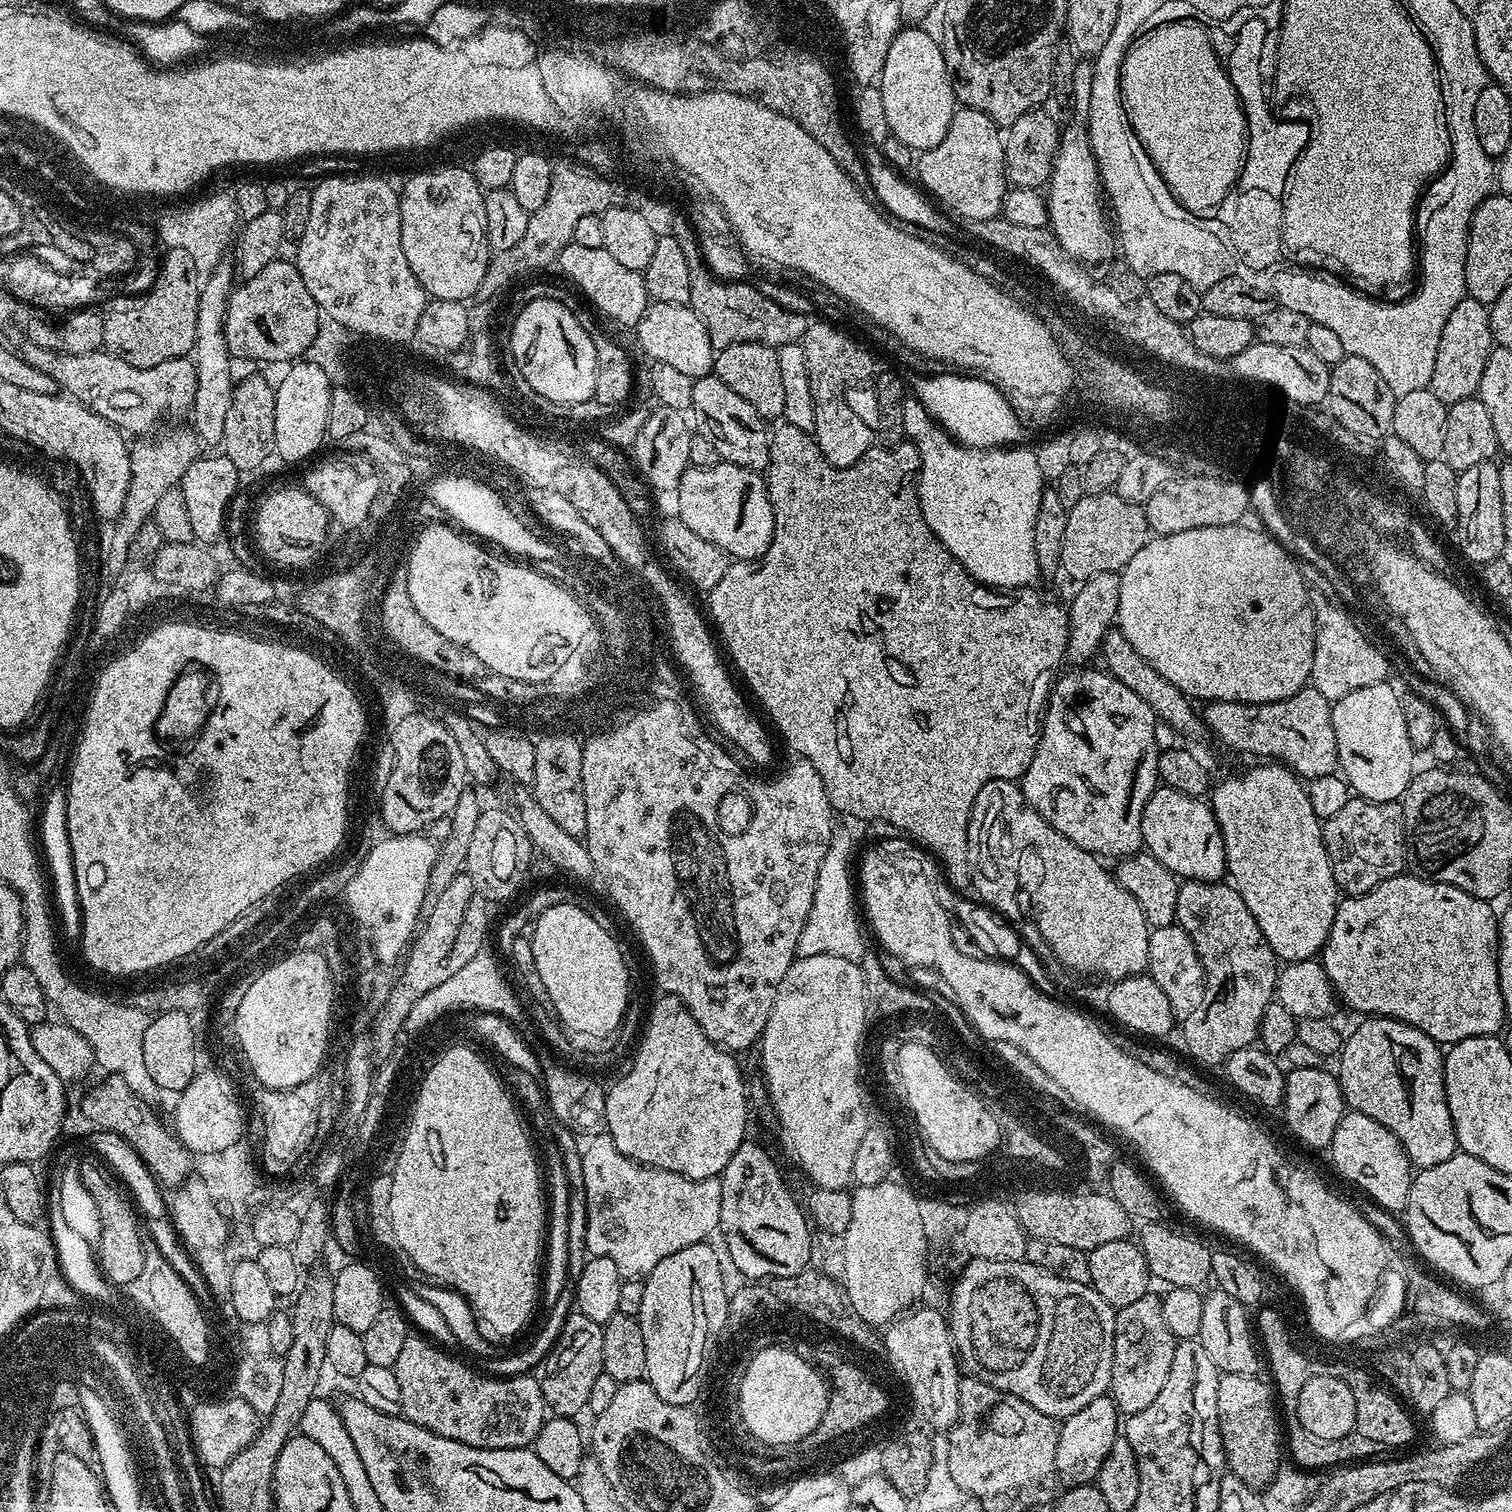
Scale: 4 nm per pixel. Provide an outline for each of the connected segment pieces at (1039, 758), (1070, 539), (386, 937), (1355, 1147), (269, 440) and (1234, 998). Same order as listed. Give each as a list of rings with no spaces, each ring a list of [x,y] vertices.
[[[1107,670],[1072,671],[1076,672],[1061,675],[1048,693],[1040,741],[1030,766],[1018,781],[1020,793],[1039,816],[1046,818],[1058,834],[1066,834],[1074,846],[1082,846],[1082,850],[1101,858],[1135,856],[1144,842],[1142,810],[1158,787],[1156,771],[1160,752],[1156,748],[1156,715],[1134,690],[1122,686]]]
[[[1114,490],[1104,494],[1084,496],[1068,509],[1066,538],[1062,538],[1060,566],[1063,575],[1083,582],[1107,571],[1123,572],[1124,567],[1146,546],[1150,539],[1143,507],[1132,504]]]
[[[398,836],[380,845],[361,868],[360,875],[344,890],[348,908],[363,931],[376,930],[377,947],[385,960],[400,957],[404,940],[418,928],[426,898],[427,883],[437,857],[438,844],[415,840],[413,836]]]
[[[1355,1110],[1345,1111],[1338,1122],[1338,1130],[1334,1130],[1331,1152],[1337,1174],[1357,1184],[1367,1199],[1393,1214],[1403,1213],[1407,1209],[1414,1169],[1402,1142],[1398,1142],[1395,1134],[1382,1126],[1382,1122],[1374,1122],[1374,1118]]]
[[[248,376],[237,383],[232,390],[230,410],[226,410],[226,426],[222,452],[234,462],[241,474],[252,472],[264,459],[273,455],[274,442],[274,406],[276,405],[276,389],[273,381],[264,376]]]
[[[1184,880],[1178,890],[1176,923],[1194,942],[1204,967],[1204,997],[1194,1014],[1182,1021],[1184,1048],[1200,1064],[1223,1065],[1225,1060],[1243,1048],[1253,1047],[1260,1035],[1260,1023],[1266,1006],[1273,1003],[1276,990],[1278,958],[1266,942],[1250,906],[1242,902],[1239,892],[1228,882]]]

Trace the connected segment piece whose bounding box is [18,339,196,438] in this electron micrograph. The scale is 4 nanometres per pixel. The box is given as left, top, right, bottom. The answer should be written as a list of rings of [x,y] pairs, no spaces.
[[[25,339],[18,355],[34,370],[46,374],[57,389],[63,390],[79,404],[86,405],[94,414],[106,418],[115,428],[133,437],[144,438],[168,415],[187,417],[196,401],[196,366],[191,359],[181,358],[158,362],[158,366],[139,368],[122,362],[107,350],[90,354],[55,352]]]

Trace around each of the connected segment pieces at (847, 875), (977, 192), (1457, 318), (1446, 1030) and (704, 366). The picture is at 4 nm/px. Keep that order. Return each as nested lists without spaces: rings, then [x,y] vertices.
[[[837,831],[826,850],[826,858],[822,858],[822,866],[818,870],[814,902],[810,906],[806,926],[802,926],[802,934],[798,938],[797,957],[830,954],[857,962],[863,959],[866,947],[864,947],[864,936],[860,933],[860,920],[856,917],[858,896],[854,891],[853,869],[852,872],[848,869],[851,860],[852,840],[846,833]]]
[[[957,107],[954,118],[950,122],[950,130],[946,130],[946,138],[942,138],[942,142],[938,142],[938,146],[919,153],[918,172],[919,168],[921,180],[919,183],[922,185],[923,191],[929,197],[939,201],[949,213],[957,212],[958,215],[965,216],[968,220],[976,220],[975,222],[995,220],[1001,215],[1006,191],[1004,140],[1001,129],[986,114],[973,108]]]
[[[1466,298],[1458,302],[1458,306],[1454,306],[1450,318],[1446,318],[1446,326],[1442,326],[1440,356],[1434,362],[1430,387],[1434,394],[1438,394],[1443,404],[1467,400],[1479,393],[1482,370],[1486,366],[1486,358],[1494,347],[1488,310],[1489,305]]]
[[[1411,875],[1392,876],[1369,892],[1345,895],[1337,903],[1332,929],[1322,949],[1322,963],[1332,987],[1354,1011],[1400,1020],[1422,1030],[1422,1034],[1441,1046],[1451,1046],[1466,1038],[1497,1035],[1506,1023],[1498,974],[1497,909],[1492,909],[1489,901],[1466,894],[1466,890]]]
[[[649,303],[646,314],[635,325],[636,340],[640,348],[649,356],[649,361],[666,366],[675,366],[681,374],[693,378],[707,376],[712,372],[714,349],[710,334],[698,318],[698,314],[687,304]]]

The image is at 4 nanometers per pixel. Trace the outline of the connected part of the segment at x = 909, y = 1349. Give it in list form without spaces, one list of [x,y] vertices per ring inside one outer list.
[[[913,1307],[902,1316],[896,1317],[882,1332],[886,1354],[891,1364],[895,1364],[896,1374],[906,1374],[912,1393],[920,1398],[924,1412],[928,1414],[927,1423],[933,1429],[947,1430],[956,1425],[958,1418],[958,1390],[962,1379],[962,1365],[956,1355],[956,1347],[952,1345],[952,1333],[948,1331],[948,1321],[945,1313],[936,1308]]]

